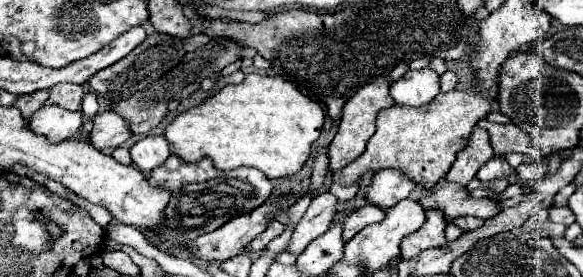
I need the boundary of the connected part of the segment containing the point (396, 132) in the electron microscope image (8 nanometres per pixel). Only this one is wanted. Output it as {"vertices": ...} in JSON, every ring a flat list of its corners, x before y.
{"vertices":[[459,91,439,93,431,103,423,107,389,107,377,115,377,131,367,143,363,155,359,155,351,165,345,165,341,171,331,173,335,183,355,185,361,183,365,173,375,173,381,169,399,169,421,189,429,189,439,183,455,161,455,155,467,145,469,135,479,119,487,117,493,109,493,101,483,93]]}

